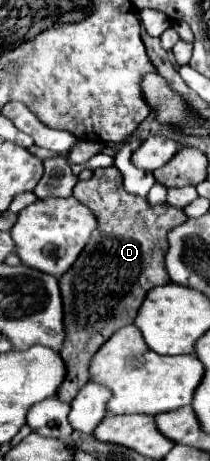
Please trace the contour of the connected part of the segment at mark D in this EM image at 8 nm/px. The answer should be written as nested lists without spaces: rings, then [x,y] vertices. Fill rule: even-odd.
[[[115,167],[95,169],[93,179],[79,181],[73,195],[95,213],[99,227],[93,231],[75,265],[59,279],[67,329],[61,355],[65,359],[67,373],[57,397],[65,403],[71,403],[77,391],[87,383],[91,355],[117,329],[133,323],[149,289],[169,283],[163,261],[167,251],[167,231],[187,219],[181,209],[169,205],[149,207],[147,199],[129,195],[123,189],[121,173]]]

